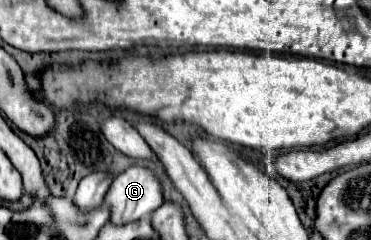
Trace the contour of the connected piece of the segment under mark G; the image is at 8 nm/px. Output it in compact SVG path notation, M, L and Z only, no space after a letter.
M130 166L114 178L104 202L112 210L112 224L136 222L164 202L164 186L150 168Z

